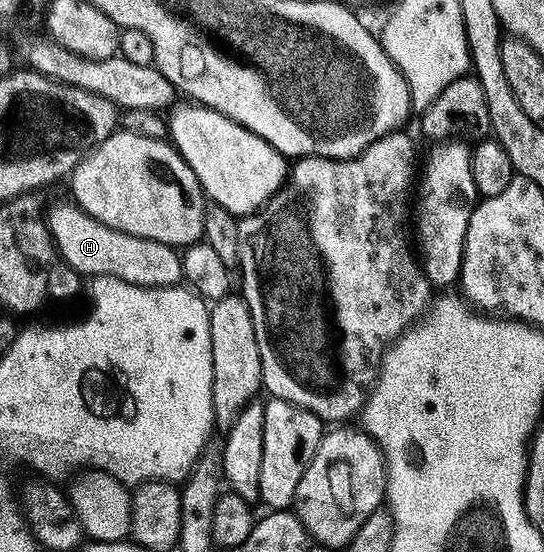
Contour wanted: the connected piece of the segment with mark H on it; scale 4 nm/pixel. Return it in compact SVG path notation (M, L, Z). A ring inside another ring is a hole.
M68 204L57 205L50 213L48 210L47 224L58 257L70 269L89 279L114 277L144 289L172 289L182 284L181 253L174 246L112 229L76 204Z

